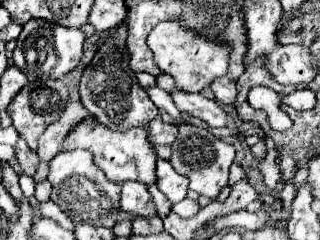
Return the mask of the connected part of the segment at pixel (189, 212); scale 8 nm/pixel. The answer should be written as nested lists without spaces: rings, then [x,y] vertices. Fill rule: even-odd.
[[[185,198],[185,200],[181,200],[179,204],[173,206],[173,212],[179,214],[181,218],[193,218],[199,210],[201,210],[199,202],[197,200],[191,200],[191,198]]]

